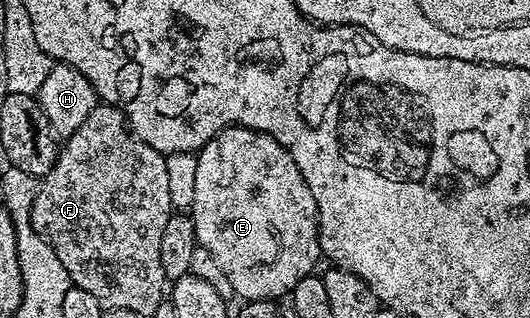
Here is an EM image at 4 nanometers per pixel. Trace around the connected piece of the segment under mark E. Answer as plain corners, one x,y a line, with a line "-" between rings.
226,127
197,152
197,167
195,180
195,196
193,205
190,208
190,216
193,224
196,225
196,235
199,246
208,250
219,264
219,268
227,274
228,281
232,284
232,289
237,298
244,301
277,300
278,297
287,296
293,289
297,281
302,280
306,275
313,274
318,259
322,254
319,249
319,229
318,210
316,209
315,198
312,191
308,189
307,182
304,181
303,174
297,168
295,161
287,150
283,149
273,137
268,134
261,134
256,130
247,127

